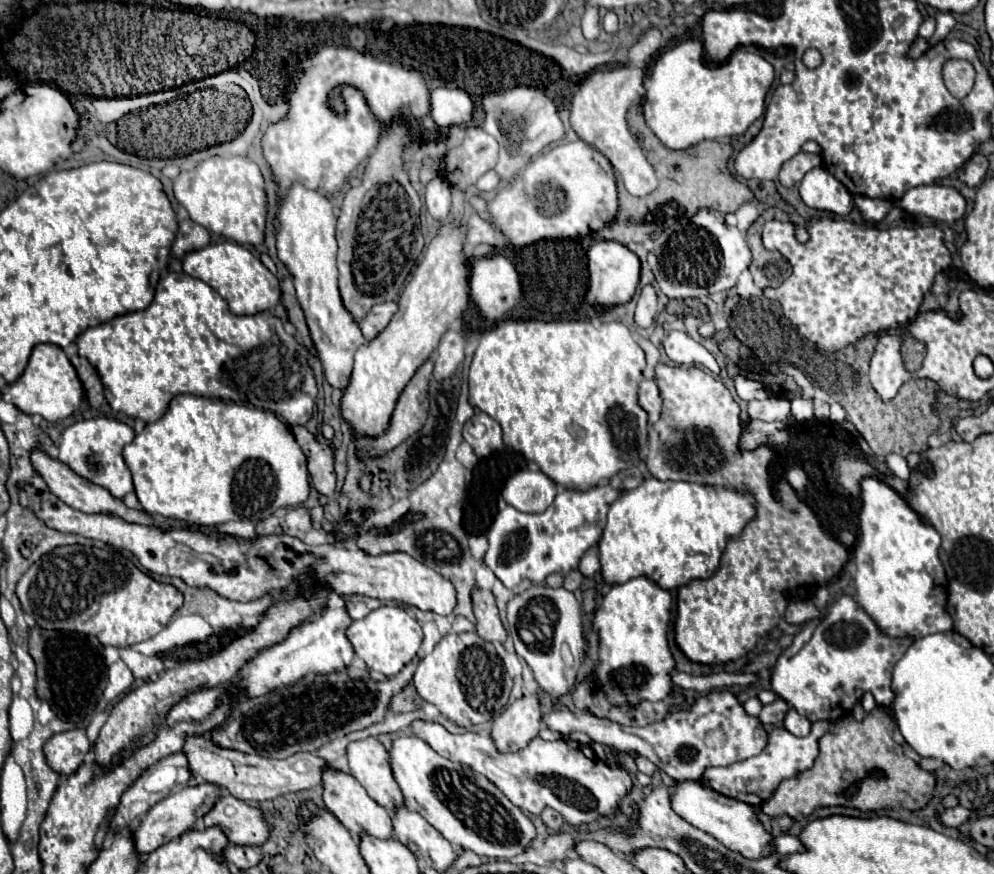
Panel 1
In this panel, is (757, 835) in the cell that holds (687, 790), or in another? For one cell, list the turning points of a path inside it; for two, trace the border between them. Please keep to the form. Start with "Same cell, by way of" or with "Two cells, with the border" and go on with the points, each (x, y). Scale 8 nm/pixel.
Same cell, by way of (722, 812)

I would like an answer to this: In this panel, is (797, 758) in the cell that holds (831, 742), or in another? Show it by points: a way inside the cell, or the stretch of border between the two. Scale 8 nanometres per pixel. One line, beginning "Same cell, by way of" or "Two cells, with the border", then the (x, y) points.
Two cells, with the border (775, 791), (784, 779), (791, 779), (798, 773), (813, 767), (814, 761), (819, 755), (820, 739), (828, 732), (829, 723)

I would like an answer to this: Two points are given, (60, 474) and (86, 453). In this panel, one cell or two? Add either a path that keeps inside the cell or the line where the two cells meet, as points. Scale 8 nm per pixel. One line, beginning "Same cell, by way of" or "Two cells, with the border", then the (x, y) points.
Two cells, with the border (57, 459), (60, 463), (67, 465), (77, 476), (83, 477), (94, 485), (108, 489), (114, 497), (122, 499)

